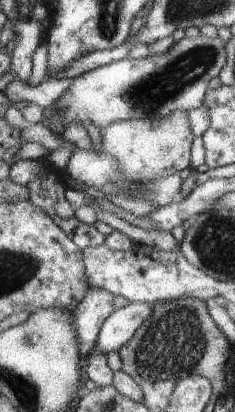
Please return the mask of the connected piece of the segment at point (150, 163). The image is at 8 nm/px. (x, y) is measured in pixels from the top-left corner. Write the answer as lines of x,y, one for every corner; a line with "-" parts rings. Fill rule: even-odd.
175,111
165,119
113,121
109,127
100,130
100,150
115,157
121,165
121,171
137,181
179,174
191,166
191,145
195,139
187,114
187,111

